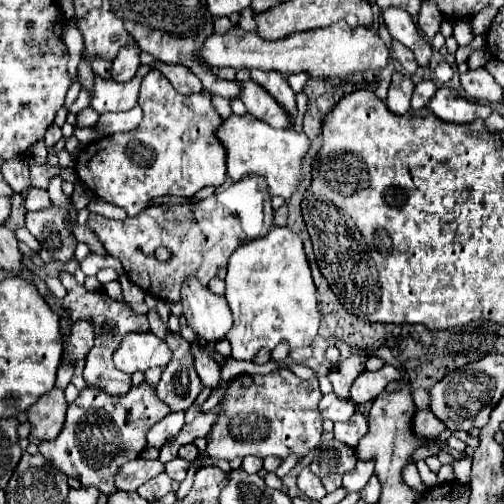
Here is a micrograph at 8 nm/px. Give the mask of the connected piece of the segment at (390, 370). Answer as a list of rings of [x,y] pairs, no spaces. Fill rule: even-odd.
[[[384,365],[382,369],[378,371],[364,371],[350,387],[350,399],[358,405],[362,403],[368,403],[368,401],[374,401],[376,395],[380,391],[386,389],[388,383],[392,381],[398,381],[402,375],[396,367],[392,365]]]

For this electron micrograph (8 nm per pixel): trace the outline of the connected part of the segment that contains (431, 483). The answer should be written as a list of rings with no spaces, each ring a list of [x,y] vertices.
[[[424,460],[417,461],[416,466],[422,481],[428,488],[436,487],[440,484],[436,474],[430,471]]]

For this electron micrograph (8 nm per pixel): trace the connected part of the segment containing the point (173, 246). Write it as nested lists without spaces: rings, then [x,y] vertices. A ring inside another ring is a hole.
[[[212,195],[200,203],[160,203],[126,221],[90,213],[86,225],[94,231],[108,255],[122,263],[132,283],[166,303],[178,303],[186,277],[194,275],[202,285],[208,285],[216,277],[216,271],[228,263],[232,251],[242,245],[242,237],[234,237],[234,229],[222,229],[214,213],[218,213],[218,201]],[[158,247],[170,251],[168,261],[156,259],[154,251]]]

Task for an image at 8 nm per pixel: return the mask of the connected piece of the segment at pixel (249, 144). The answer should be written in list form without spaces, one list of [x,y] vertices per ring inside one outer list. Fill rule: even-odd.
[[[246,113],[242,117],[232,115],[230,119],[226,119],[218,137],[228,151],[226,165],[232,181],[238,181],[250,173],[264,175],[268,181],[270,195],[280,195],[284,201],[290,201],[292,193],[302,181],[302,159],[310,149],[310,139],[302,131],[274,129],[268,123],[258,121]]]

